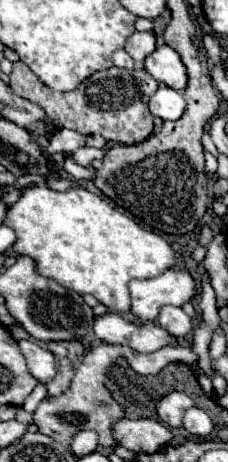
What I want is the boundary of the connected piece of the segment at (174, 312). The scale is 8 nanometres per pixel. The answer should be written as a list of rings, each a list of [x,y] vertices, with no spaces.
[[[171,305],[161,309],[159,323],[173,335],[189,335],[193,329],[193,323],[187,317],[187,313],[181,307],[171,307]]]

